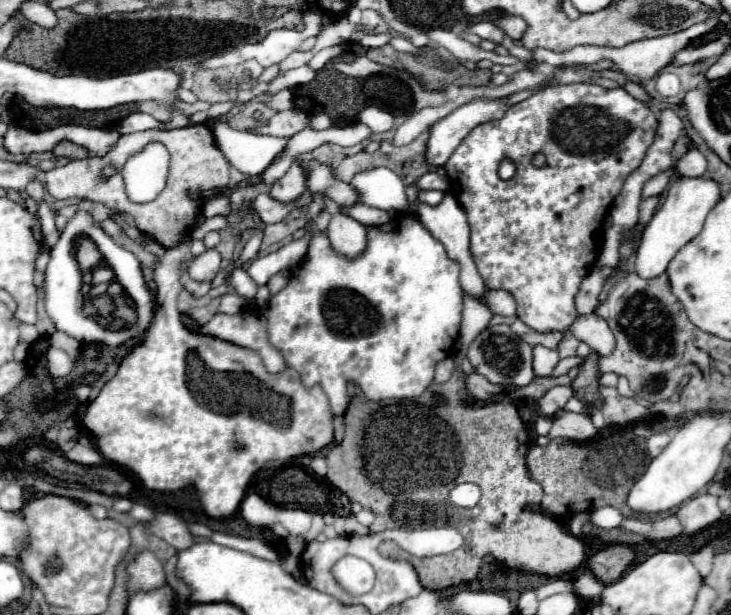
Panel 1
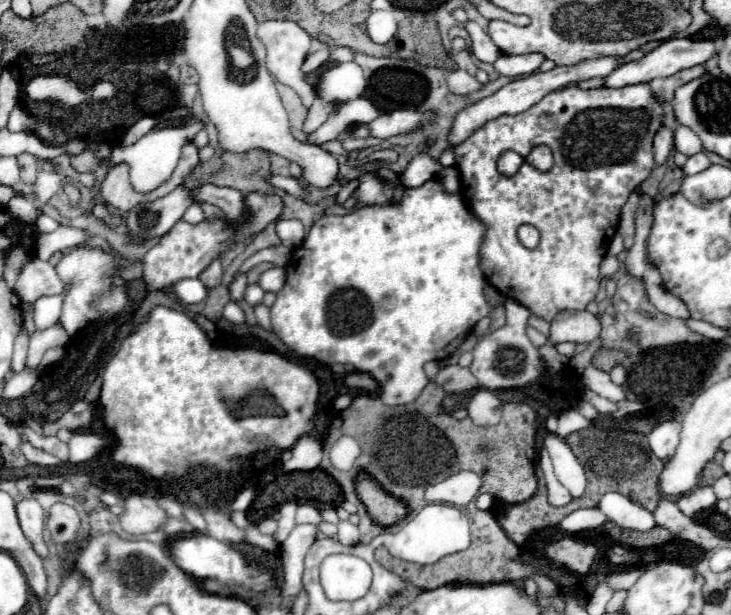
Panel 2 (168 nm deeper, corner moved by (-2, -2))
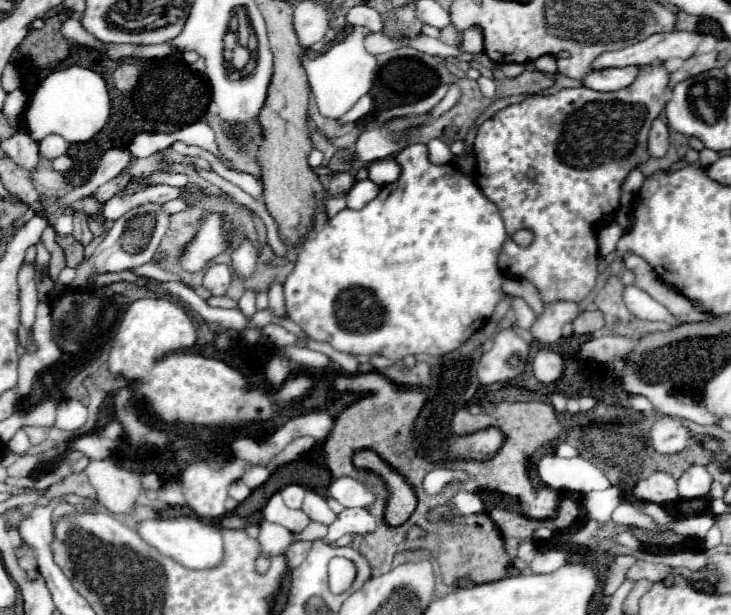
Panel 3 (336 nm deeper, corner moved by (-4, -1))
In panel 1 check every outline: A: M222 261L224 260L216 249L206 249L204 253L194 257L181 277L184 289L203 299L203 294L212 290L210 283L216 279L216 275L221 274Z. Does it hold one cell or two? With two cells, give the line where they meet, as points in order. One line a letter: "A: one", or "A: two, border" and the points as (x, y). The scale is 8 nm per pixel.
A: two, border (186, 268), (188, 275), (192, 279), (209, 283)

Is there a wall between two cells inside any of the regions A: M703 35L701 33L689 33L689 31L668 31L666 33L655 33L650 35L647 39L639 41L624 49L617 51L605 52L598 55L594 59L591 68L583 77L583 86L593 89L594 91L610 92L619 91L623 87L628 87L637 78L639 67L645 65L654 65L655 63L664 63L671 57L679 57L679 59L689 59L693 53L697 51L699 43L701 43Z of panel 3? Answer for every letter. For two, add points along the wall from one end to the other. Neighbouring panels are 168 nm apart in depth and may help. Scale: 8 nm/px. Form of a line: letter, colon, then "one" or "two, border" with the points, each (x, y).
A: two, border (638, 67), (636, 65), (628, 65), (592, 69)

